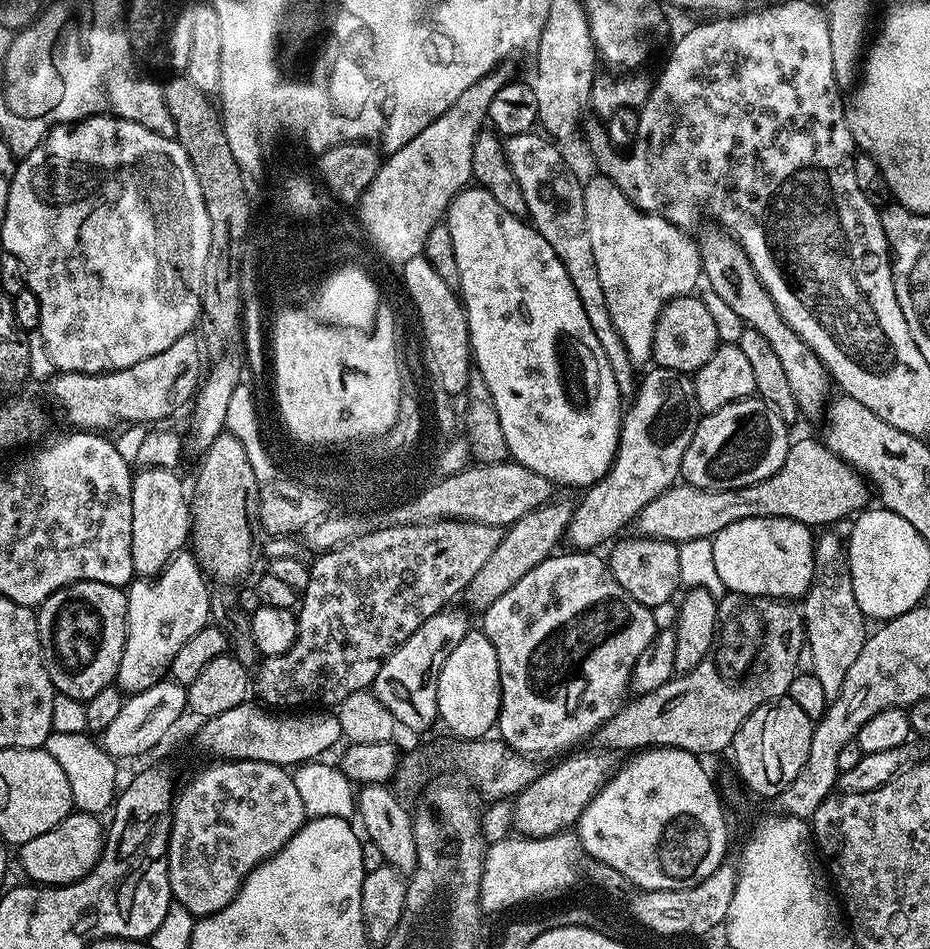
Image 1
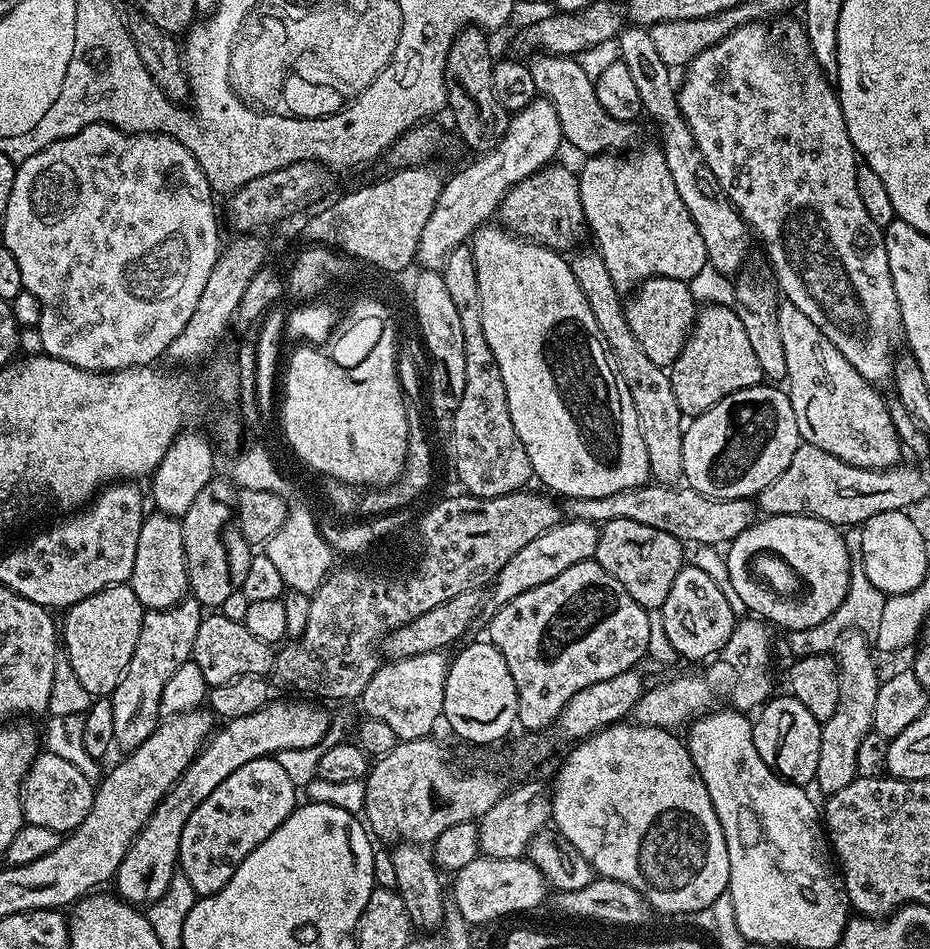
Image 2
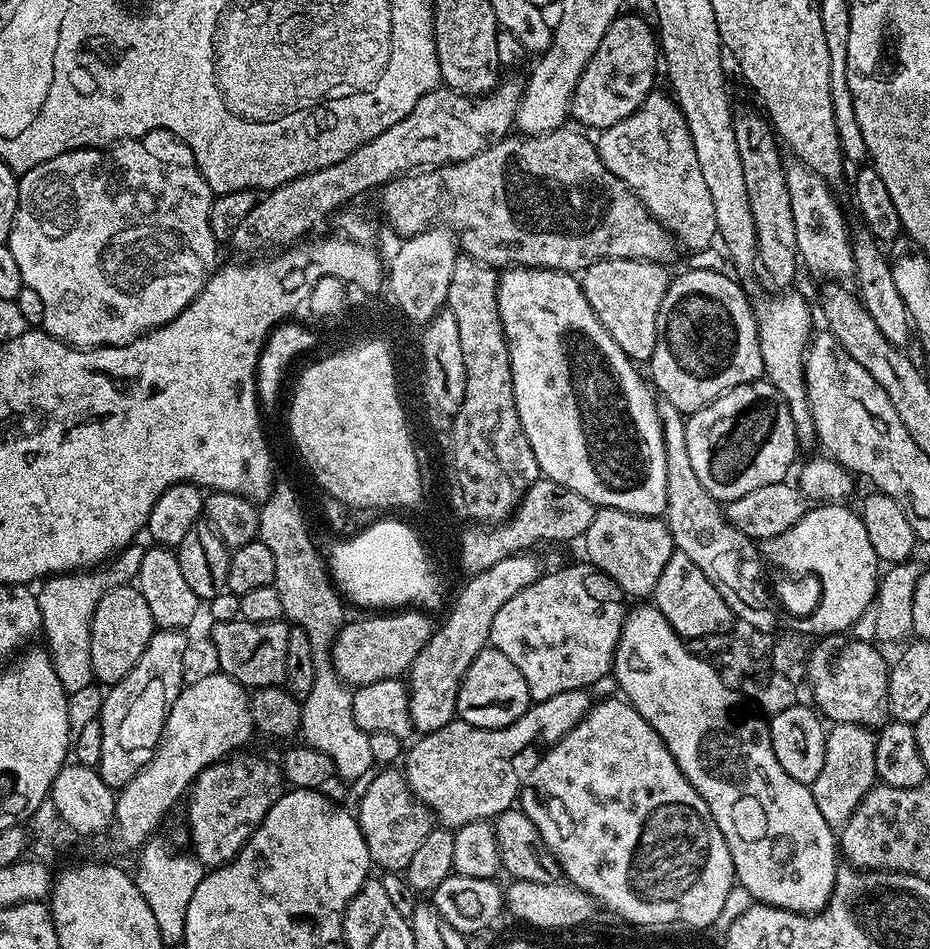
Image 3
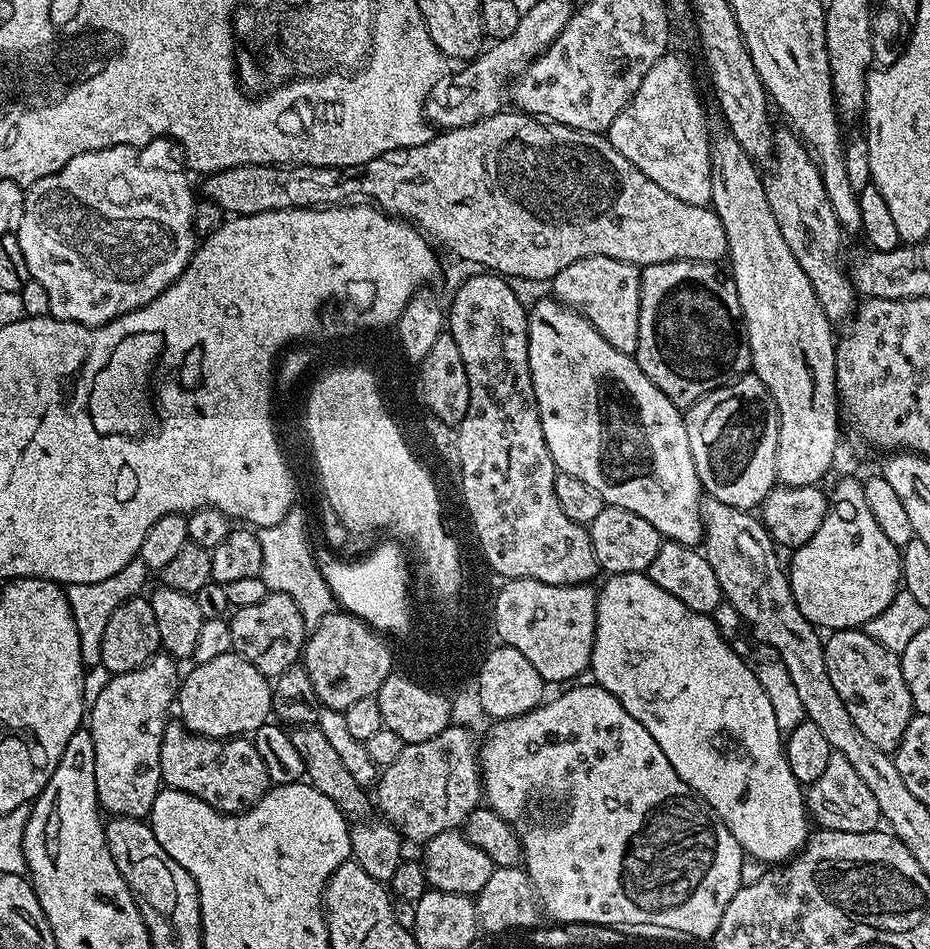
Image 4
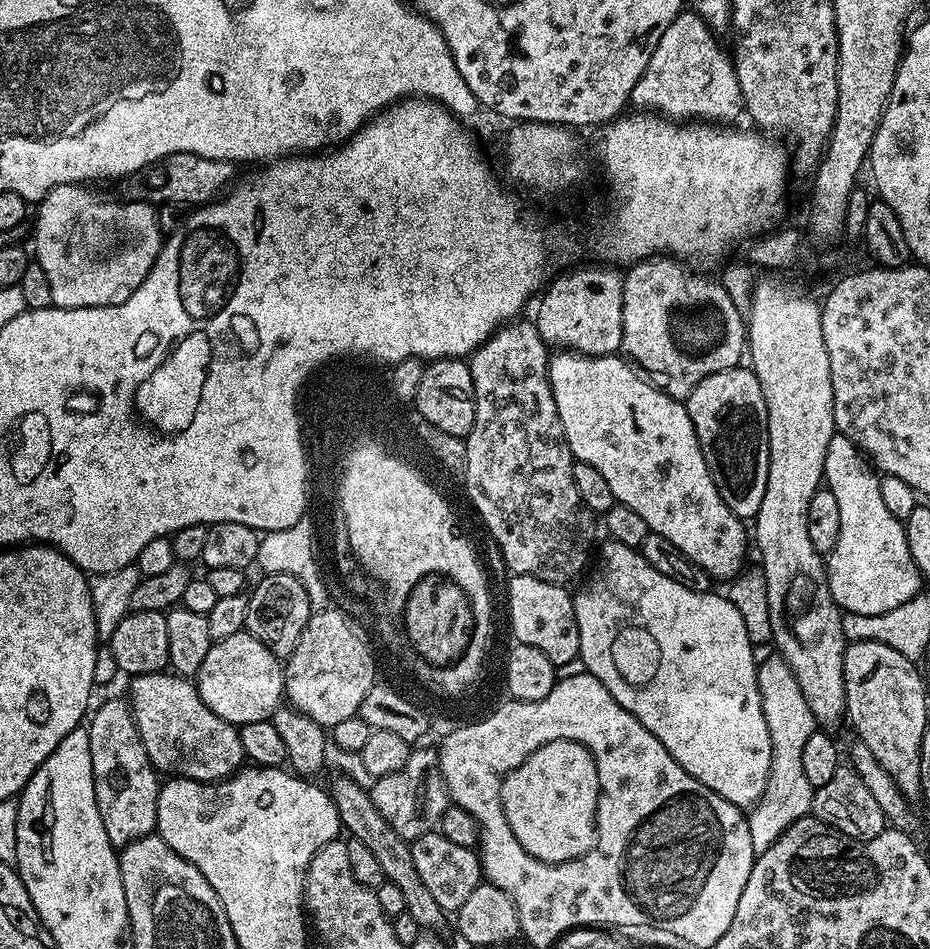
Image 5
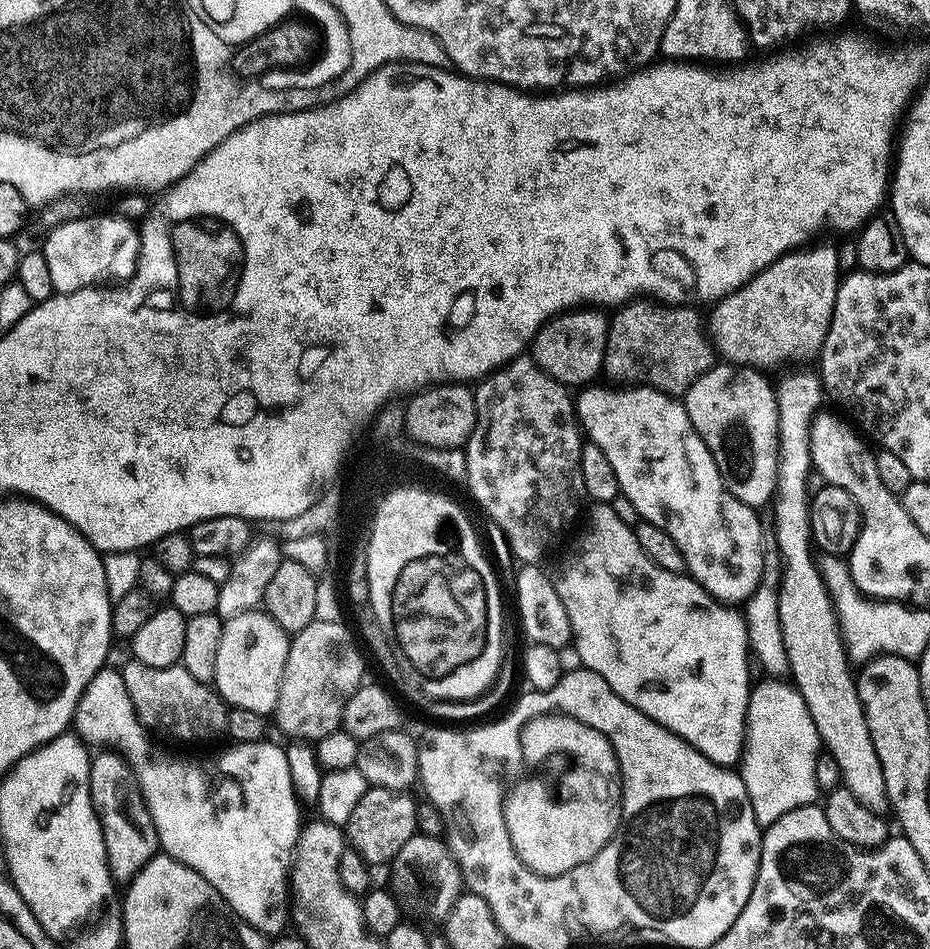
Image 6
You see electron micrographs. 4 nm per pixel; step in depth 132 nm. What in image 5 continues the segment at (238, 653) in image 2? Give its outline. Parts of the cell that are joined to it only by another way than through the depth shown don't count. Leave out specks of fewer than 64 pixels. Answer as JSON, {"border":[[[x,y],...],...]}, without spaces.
{"border":[[[270,573],[260,578],[256,589],[247,593],[248,609],[245,612],[244,628],[251,636],[258,638],[266,650],[287,658],[294,646],[298,646],[298,638],[313,614],[310,598],[303,583],[291,574]]]}

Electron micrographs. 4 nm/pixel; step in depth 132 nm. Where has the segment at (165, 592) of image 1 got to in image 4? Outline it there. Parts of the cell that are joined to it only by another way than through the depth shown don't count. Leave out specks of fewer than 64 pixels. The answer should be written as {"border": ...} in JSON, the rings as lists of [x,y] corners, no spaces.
{"border":[[[157,654],[140,668],[113,675],[106,690],[98,694],[98,702],[90,706],[96,797],[109,817],[151,817],[154,798],[162,790],[160,755],[164,728],[170,723],[168,711],[173,711],[182,683],[182,672],[176,667],[173,657]]]}

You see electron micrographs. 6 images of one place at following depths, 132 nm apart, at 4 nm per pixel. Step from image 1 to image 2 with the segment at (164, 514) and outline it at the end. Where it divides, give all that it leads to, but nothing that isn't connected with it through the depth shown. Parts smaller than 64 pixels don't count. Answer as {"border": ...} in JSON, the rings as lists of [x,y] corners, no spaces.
{"border":[[[145,515],[138,534],[138,550],[130,581],[138,602],[145,610],[173,608],[189,595],[186,574],[186,550],[182,542],[182,526],[175,516]]]}

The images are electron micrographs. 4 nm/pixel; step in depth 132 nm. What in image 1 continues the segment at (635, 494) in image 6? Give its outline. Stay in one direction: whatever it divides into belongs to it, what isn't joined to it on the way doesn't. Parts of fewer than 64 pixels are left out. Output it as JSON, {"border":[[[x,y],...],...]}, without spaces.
{"border":[[[469,186],[458,193],[452,200],[446,213],[446,230],[450,234],[450,242],[454,244],[454,262],[458,264],[458,295],[464,306],[468,319],[468,337],[472,343],[472,359],[475,371],[482,374],[486,386],[490,390],[490,398],[494,398],[494,410],[498,410],[498,422],[502,422],[502,438],[506,438],[508,455],[513,461],[530,470],[534,474],[542,474],[542,478],[551,480],[553,485],[573,484],[579,490],[597,484],[610,470],[616,457],[616,447],[620,441],[620,421],[622,419],[622,397],[620,388],[614,382],[614,374],[608,365],[608,359],[600,348],[598,338],[590,326],[590,318],[586,318],[586,310],[582,310],[582,301],[578,299],[578,290],[574,290],[574,282],[570,282],[570,274],[566,266],[554,254],[554,246],[542,238],[542,234],[519,216],[511,216],[485,188]]]}

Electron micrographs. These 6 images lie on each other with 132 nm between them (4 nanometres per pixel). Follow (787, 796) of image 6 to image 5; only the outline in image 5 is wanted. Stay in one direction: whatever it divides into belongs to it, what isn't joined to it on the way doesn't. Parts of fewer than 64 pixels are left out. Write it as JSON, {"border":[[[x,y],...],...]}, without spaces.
{"border":[[[773,654],[759,661],[756,681],[762,698],[762,714],[766,714],[766,730],[770,730],[770,776],[766,778],[762,798],[752,805],[746,816],[750,826],[750,846],[759,854],[770,850],[791,824],[811,813],[814,790],[802,770],[802,749],[818,725],[794,671],[781,655]]]}

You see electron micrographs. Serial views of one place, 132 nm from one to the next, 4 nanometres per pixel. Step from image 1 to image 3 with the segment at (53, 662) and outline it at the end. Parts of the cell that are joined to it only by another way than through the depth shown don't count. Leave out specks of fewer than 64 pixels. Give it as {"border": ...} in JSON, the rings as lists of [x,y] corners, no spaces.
{"border":[[[131,583],[119,585],[98,602],[94,610],[93,624],[90,626],[90,659],[95,679],[101,685],[117,684],[142,658],[142,650],[150,642],[157,631],[154,614],[150,614],[150,606],[146,598]]]}

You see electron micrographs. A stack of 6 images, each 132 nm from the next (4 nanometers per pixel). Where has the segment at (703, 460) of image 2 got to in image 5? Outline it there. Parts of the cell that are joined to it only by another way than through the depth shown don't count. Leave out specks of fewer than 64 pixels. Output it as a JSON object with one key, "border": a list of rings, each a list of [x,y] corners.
{"border":[[[737,366],[702,378],[686,398],[686,407],[722,502],[741,520],[751,521],[762,506],[768,477],[766,398],[762,398],[755,372],[751,367]]]}

